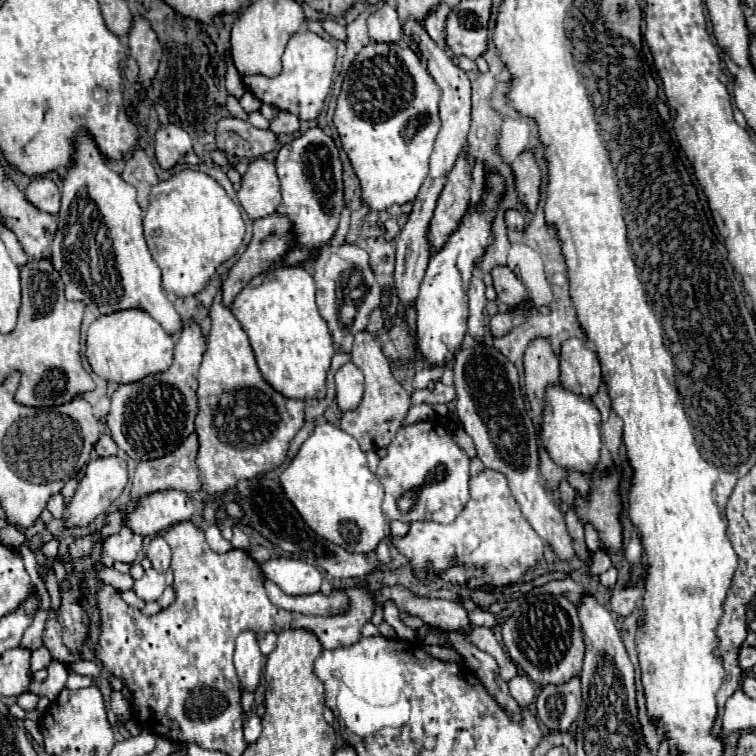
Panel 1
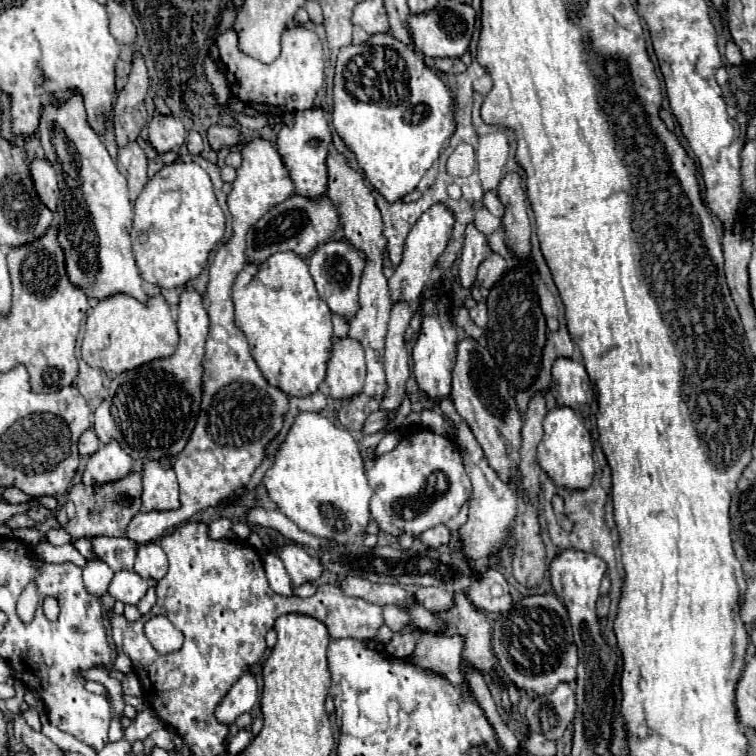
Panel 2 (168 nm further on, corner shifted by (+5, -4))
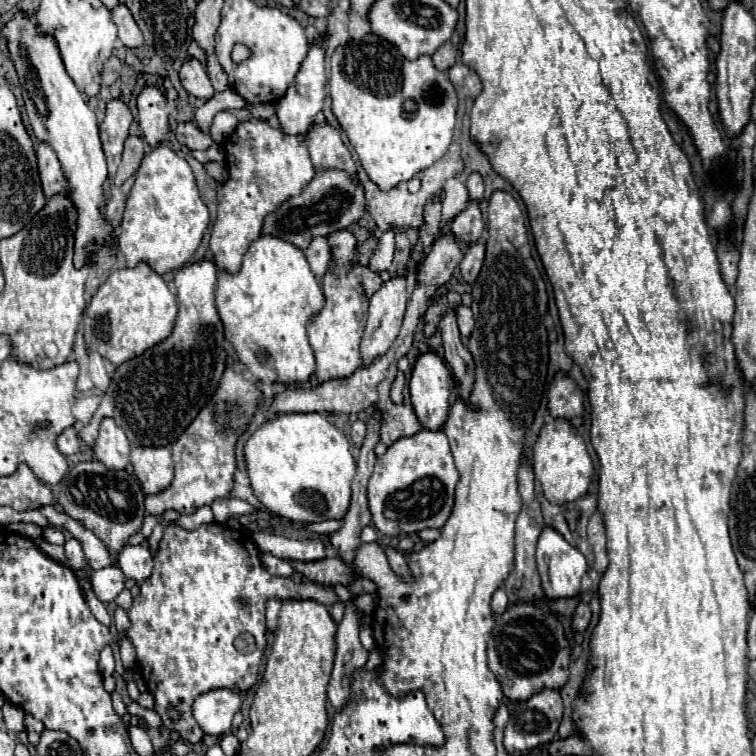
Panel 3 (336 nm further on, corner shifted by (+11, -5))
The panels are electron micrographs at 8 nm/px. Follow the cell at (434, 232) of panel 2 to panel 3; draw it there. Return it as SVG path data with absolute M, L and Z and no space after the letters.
M391 276L369 300L369 318L361 342L363 364L385 354L399 334L407 306L407 278Z

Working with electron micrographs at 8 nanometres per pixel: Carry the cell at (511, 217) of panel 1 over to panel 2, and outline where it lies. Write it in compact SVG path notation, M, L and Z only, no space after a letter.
M487 191L485 195L483 195L483 205L495 215L495 217L503 217L503 205L501 205L501 201L499 201L499 197L493 193L493 191Z

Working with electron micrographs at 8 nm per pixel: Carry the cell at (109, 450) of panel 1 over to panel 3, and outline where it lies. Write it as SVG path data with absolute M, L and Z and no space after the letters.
M67 428L59 438L57 438L57 448L65 454L65 456L71 456L71 454L77 454L81 450L81 438L77 434L75 428Z

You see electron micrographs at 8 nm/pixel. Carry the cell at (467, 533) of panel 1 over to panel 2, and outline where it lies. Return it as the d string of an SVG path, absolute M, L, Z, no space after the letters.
M439 525L439 527L433 527L429 531L425 531L421 537L419 537L427 547L439 547L443 543L447 543L451 539L451 533L445 525Z

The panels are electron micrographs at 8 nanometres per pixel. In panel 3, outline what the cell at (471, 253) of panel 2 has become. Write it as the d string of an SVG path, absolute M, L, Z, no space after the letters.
M469 202L467 210L463 210L451 224L451 232L457 232L457 242L465 242L467 246L475 244L483 236L483 230L485 224L477 202Z

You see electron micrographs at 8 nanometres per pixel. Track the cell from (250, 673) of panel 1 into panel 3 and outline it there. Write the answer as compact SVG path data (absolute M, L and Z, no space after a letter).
M219 688L201 694L193 704L193 716L205 734L221 736L231 730L231 720L239 712L241 694L229 688Z

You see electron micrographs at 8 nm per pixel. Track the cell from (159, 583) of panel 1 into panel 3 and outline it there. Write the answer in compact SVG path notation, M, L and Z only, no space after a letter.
M109 566L103 570L95 570L91 574L91 584L101 602L113 602L121 590L125 590L125 574L119 566Z

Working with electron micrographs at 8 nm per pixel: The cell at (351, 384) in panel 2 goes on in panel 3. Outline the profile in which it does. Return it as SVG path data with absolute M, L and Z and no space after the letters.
M347 230L333 232L329 236L329 244L335 256L335 270L323 276L323 292L325 292L325 306L319 314L315 314L307 326L309 342L315 352L317 360L317 378L319 382L335 380L335 378L349 378L357 368L363 366L361 360L361 336L365 330L367 320L367 306L373 292L379 290L383 280L377 272L371 272L365 266L351 266L355 256L355 236Z

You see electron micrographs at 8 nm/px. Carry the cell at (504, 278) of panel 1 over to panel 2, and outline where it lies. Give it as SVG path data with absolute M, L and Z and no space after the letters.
M491 253L477 271L477 281L479 285L483 285L485 289L491 289L495 285L495 279L499 279L499 275L503 275L503 271L507 271L507 263L501 255Z

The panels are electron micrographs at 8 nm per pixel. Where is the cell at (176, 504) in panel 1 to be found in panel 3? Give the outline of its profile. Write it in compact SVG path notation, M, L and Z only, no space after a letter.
M133 448L131 464L145 496L157 494L173 482L173 460L167 448Z

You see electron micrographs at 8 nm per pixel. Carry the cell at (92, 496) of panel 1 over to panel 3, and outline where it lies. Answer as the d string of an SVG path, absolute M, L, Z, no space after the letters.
M105 418L99 426L99 438L93 444L93 456L109 470L125 470L129 462L131 444L125 432L111 420Z

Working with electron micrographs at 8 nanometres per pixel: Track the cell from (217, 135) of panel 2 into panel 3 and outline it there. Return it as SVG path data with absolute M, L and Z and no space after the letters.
M195 122L179 124L175 130L175 136L181 144L185 144L191 150L207 150L213 144L211 136L205 134L203 130L199 130L199 126Z

